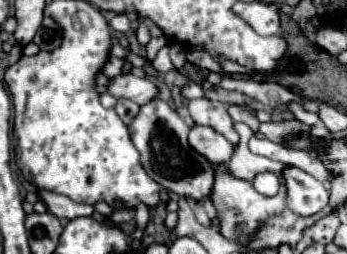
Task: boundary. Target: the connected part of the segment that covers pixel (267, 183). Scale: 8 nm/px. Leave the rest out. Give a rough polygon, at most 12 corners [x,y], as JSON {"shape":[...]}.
{"shape":[[257,174],[253,188],[263,196],[277,196],[279,178]]}

